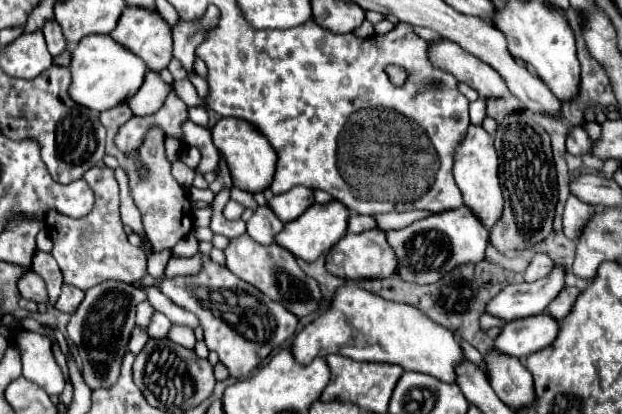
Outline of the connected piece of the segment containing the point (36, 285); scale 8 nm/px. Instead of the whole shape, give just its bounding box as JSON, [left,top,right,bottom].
[17,271,47,303]

